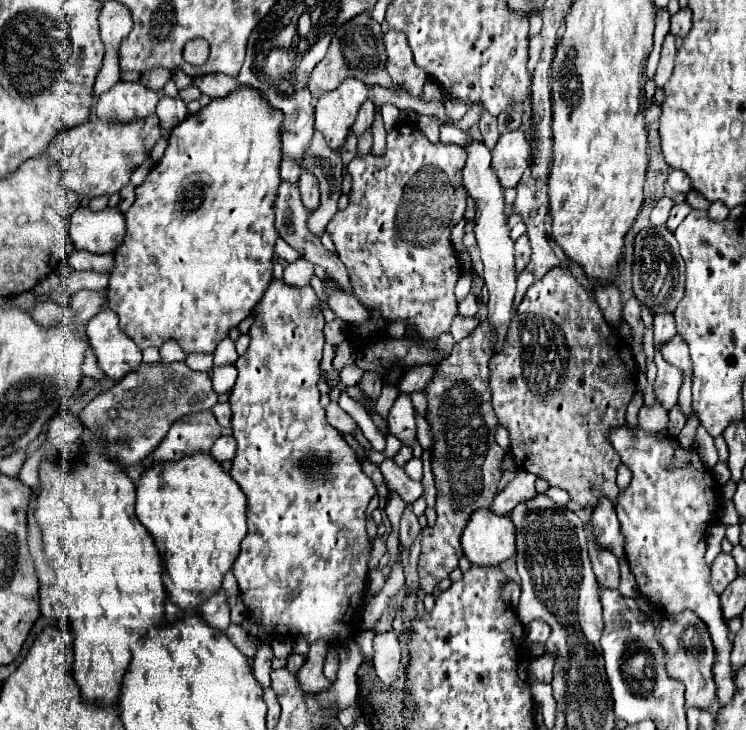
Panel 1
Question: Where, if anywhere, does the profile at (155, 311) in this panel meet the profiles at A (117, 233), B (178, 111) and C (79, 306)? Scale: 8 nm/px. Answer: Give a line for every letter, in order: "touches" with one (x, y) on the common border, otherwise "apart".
A: touches (125, 231)
B: touches (179, 123)
C: touches (106, 297)

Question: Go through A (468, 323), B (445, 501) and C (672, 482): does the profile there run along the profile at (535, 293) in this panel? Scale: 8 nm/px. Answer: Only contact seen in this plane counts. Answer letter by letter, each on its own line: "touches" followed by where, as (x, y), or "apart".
A: apart
B: touches (491, 391)
C: touches (611, 444)

